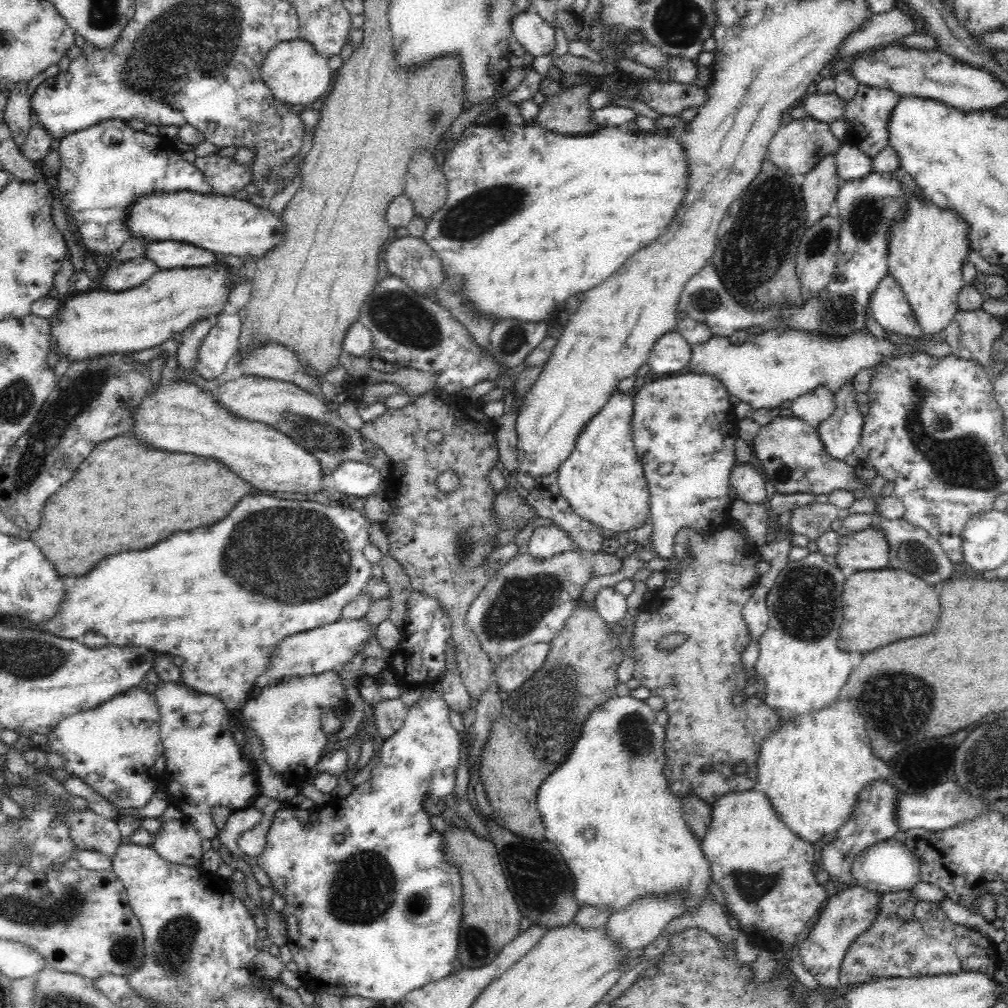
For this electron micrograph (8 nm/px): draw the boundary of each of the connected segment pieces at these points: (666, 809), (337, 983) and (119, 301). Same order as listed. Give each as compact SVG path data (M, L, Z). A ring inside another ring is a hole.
M615 696L607 702L602 703L594 709L590 714L590 718L584 724L582 730L582 738L580 742L574 746L570 758L560 766L555 768L550 776L546 777L540 790L538 790L538 810L542 815L545 826L545 836L558 846L558 850L562 852L566 866L572 872L574 879L574 899L578 906L594 907L596 909L608 909L610 914L628 908L635 900L647 897L648 895L669 895L670 893L680 893L680 897L684 897L684 905L686 911L688 909L697 909L706 899L709 892L709 884L712 882L712 873L710 863L704 856L702 847L698 838L683 820L683 810L681 800L674 796L669 786L669 780L665 777L666 755L664 748L665 743L665 726L656 723L656 711L642 700L636 700L630 696Z
M432 695L430 697L423 697L418 700L414 706L407 710L406 722L404 726L392 736L392 738L385 740L382 744L380 753L381 758L378 765L371 771L370 778L363 784L354 787L352 793L345 798L332 798L329 803L318 808L318 815L315 821L305 818L303 814L303 807L300 802L294 804L280 804L279 808L273 813L270 829L266 835L266 848L263 853L256 857L251 857L243 853L238 847L237 840L242 836L246 830L254 828L259 821L264 817L258 809L253 806L240 809L239 811L232 811L232 814L227 820L227 825L220 831L221 844L228 847L228 850L239 856L249 865L258 864L264 872L268 875L271 888L276 895L280 895L284 899L284 908L280 914L284 919L286 925L288 941L287 945L292 948L292 961L296 963L298 974L302 979L302 986L308 992L315 994L326 994L342 998L360 996L360 998L372 998L383 1003L393 1003L404 998L409 992L422 988L425 984L442 980L444 977L452 975L452 970L458 960L458 941L460 933L460 916L462 914L462 885L460 882L460 875L458 875L458 867L446 863L444 859L444 851L442 851L442 837L440 833L432 829L430 825L429 815L436 814L438 805L441 805L442 798L454 793L456 785L456 770L460 764L460 755L462 752L462 742L459 733L452 728L448 714L448 705L441 696ZM424 868L440 868L444 870L450 880L454 889L454 904L448 910L448 914L442 917L438 924L430 924L430 926L414 926L408 920L402 918L402 914L398 912L398 908L394 906L394 896L398 894L402 882L412 876L416 870L424 870Z
M218 257L217 262L204 267L161 269L155 272L146 282L136 288L124 292L110 292L96 287L88 292L73 294L63 300L58 312L58 320L51 324L51 349L60 350L70 362L86 360L96 354L108 352L138 352L147 348L154 348L164 344L170 338L178 338L189 326L202 319L220 316L229 310L228 296L238 284L230 271L230 265Z

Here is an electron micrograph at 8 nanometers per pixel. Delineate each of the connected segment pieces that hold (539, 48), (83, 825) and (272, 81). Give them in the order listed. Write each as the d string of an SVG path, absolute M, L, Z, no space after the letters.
M532 10L513 14L510 30L516 42L519 42L533 57L550 54L554 50L554 29Z
M89 808L83 811L72 809L67 822L69 822L70 836L78 848L85 851L98 851L110 857L110 860L113 860L116 856L118 847L122 844L122 841L125 841L118 830L118 822L108 820L94 813Z
M300 38L274 45L267 52L262 62L260 78L272 91L276 101L284 102L300 109L310 102L316 102L332 82L332 71L328 67L328 59L320 56L313 44Z

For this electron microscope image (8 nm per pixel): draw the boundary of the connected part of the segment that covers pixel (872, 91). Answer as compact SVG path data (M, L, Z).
M860 85L856 94L849 100L843 116L843 120L847 124L846 142L873 160L889 144L888 123L892 111L900 99L900 95L890 89Z

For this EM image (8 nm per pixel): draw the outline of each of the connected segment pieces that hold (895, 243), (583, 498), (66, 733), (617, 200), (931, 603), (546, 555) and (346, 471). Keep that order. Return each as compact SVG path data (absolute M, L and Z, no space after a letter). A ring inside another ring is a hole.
M912 193L908 200L906 220L896 220L890 229L889 273L901 286L913 316L926 340L938 338L959 313L958 294L963 287L962 262L967 260L970 242L968 225L955 216L937 208L929 201L923 204Z
M628 393L612 394L605 407L582 429L576 439L576 450L559 468L558 480L561 493L571 504L572 510L582 519L596 525L607 536L617 537L620 532L639 529L651 518L650 493L641 460L633 441L633 398Z
M137 686L96 708L64 718L56 730L47 736L47 748L57 750L65 758L67 772L84 780L94 792L101 794L116 808L142 808L160 786L156 777L158 773L154 769L154 761L162 756L163 750L159 728L160 714L155 696Z
M498 119L487 125L474 124L468 127L452 150L442 158L441 167L447 181L448 200L443 208L432 216L432 220L427 222L423 240L441 258L445 276L447 276L447 287L459 292L478 313L490 315L494 323L499 319L545 321L556 305L562 306L562 303L572 294L585 293L610 278L634 252L642 251L642 248L650 246L654 240L658 240L668 232L669 224L676 218L676 212L680 210L680 206L684 204L688 184L690 184L687 156L677 130L673 128L662 128L658 132L645 133L633 132L625 126L606 126L588 135L566 136L536 124L510 125Z
M902 569L850 572L845 579L843 592L844 622L838 643L842 651L870 652L896 640L922 636L930 632L940 618L939 593L934 586ZM916 610L926 614L912 614Z
M540 525L533 530L528 553L534 560L543 562L558 553L568 551L583 551L583 549L579 548L560 527Z
M356 460L340 462L331 475L340 492L358 498L370 497L379 492L378 487L384 479L377 468Z

